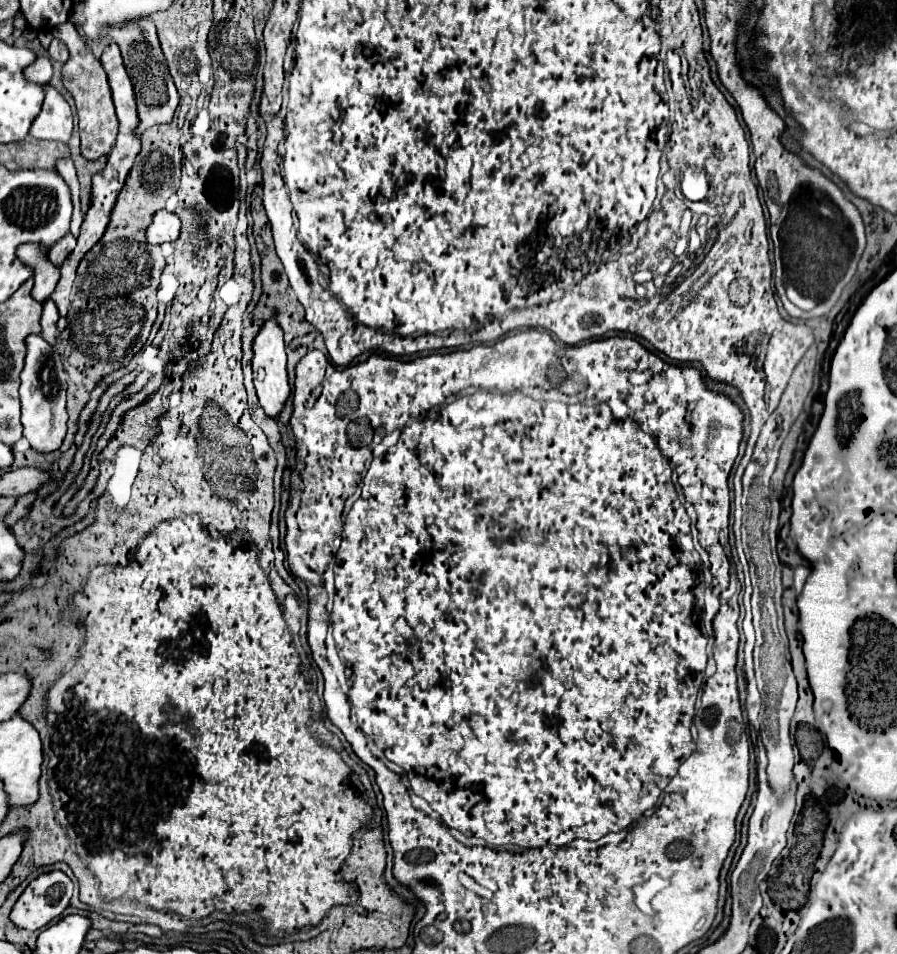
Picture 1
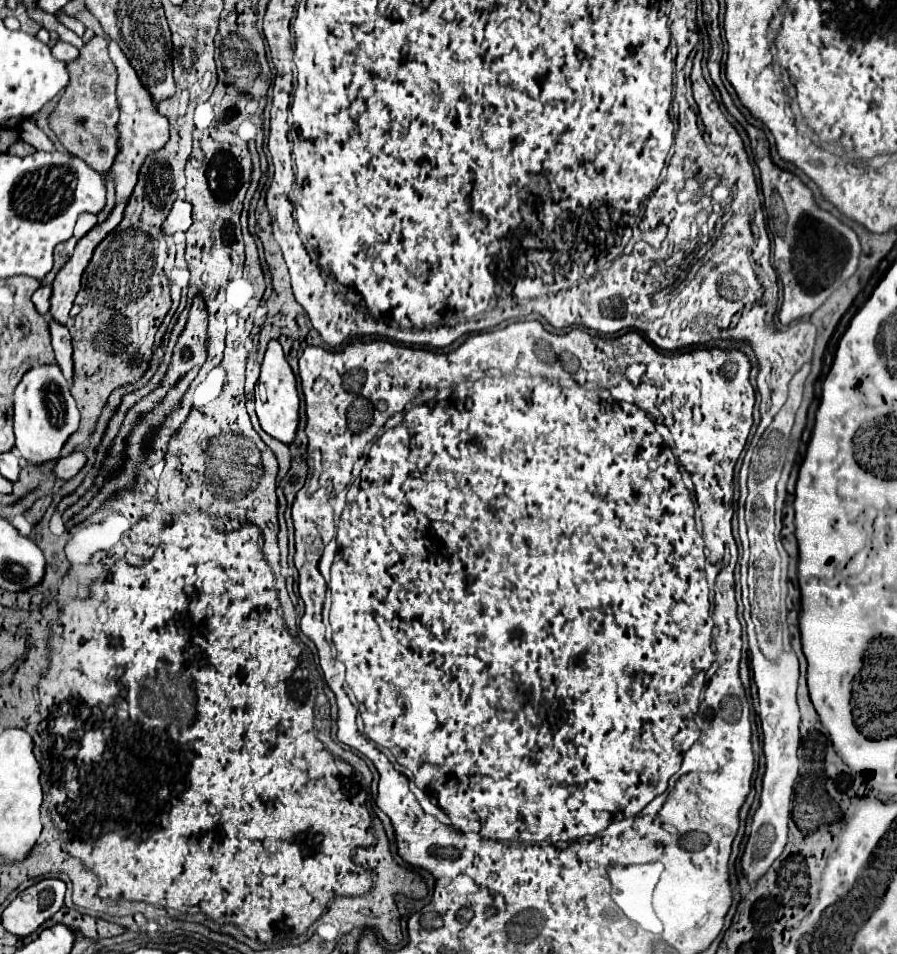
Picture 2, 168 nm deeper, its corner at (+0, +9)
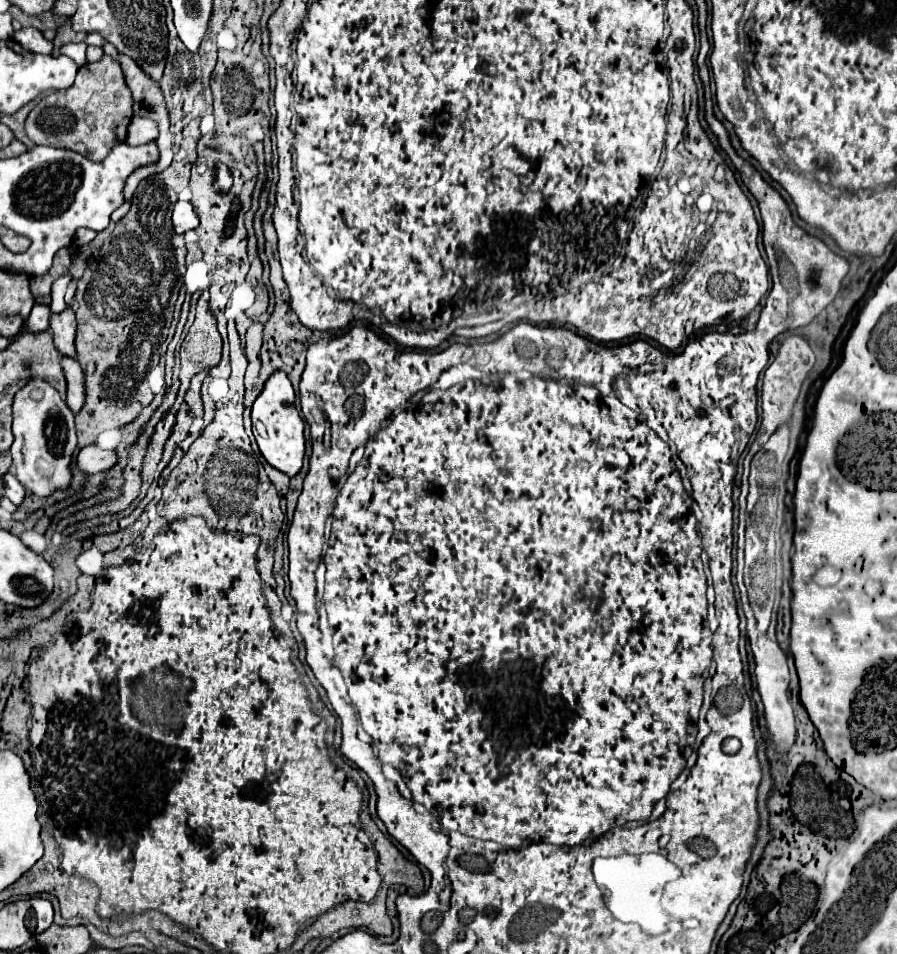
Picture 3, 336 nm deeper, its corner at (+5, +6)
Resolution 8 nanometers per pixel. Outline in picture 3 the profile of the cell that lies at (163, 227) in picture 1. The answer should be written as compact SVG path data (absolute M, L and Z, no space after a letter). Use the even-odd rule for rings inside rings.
M176 202L174 204L174 212L172 212L172 224L174 224L174 232L176 234L184 234L188 230L194 230L198 226L198 218L194 214L194 208L190 202Z

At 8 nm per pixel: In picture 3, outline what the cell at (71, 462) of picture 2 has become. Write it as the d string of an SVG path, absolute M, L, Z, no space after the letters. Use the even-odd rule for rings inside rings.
M84 446L76 456L76 468L84 474L98 474L114 466L116 454L112 450L102 450L98 446Z

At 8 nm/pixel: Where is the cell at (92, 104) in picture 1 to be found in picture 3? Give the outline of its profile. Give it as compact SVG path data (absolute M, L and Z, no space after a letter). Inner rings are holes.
M104 54L102 60L92 62L92 64L88 62L86 66L82 66L78 70L78 76L76 76L76 82L72 88L58 90L52 96L42 98L38 102L38 106L26 118L26 134L36 144L74 150L74 152L80 152L82 156L90 158L92 162L102 162L114 146L118 146L126 140L126 128L128 128L130 120L132 120L132 98L128 94L128 88L122 82L120 64L112 56Z

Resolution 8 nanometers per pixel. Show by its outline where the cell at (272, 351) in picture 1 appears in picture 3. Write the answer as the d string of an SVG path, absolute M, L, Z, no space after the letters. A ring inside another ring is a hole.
M274 370L266 380L262 392L252 404L252 432L256 444L268 464L288 476L296 476L304 458L304 424L294 406L294 388L282 370Z

